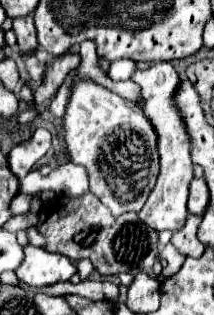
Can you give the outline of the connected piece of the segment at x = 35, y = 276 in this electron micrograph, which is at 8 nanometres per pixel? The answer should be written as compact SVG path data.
M26 245L24 253L26 259L18 267L16 275L30 287L48 287L60 281L68 281L76 273L76 265L66 255L50 253L34 245Z

